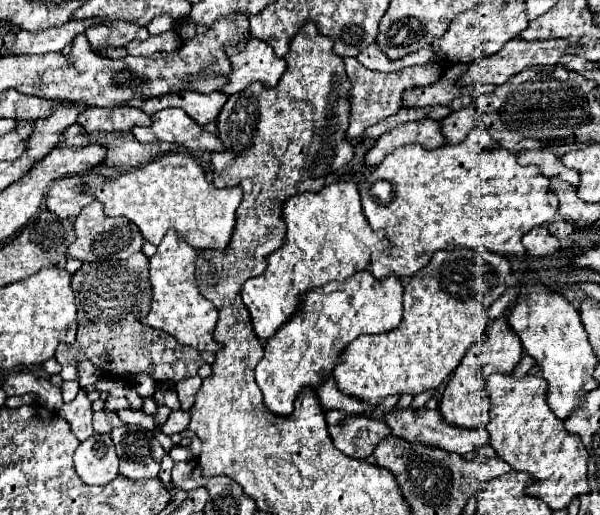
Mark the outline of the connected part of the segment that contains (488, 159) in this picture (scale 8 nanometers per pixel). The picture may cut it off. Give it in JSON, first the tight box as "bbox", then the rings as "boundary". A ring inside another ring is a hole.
{"bbox":[359,127,559,279],"boundary":[[[473,127],[465,141],[457,145],[443,145],[433,151],[425,151],[421,145],[405,145],[395,149],[371,173],[371,181],[367,181],[359,193],[369,225],[385,231],[385,241],[379,243],[381,249],[373,249],[371,253],[371,275],[375,279],[385,279],[389,275],[409,279],[431,261],[435,251],[443,249],[465,247],[507,257],[517,255],[521,259],[527,255],[527,249],[521,243],[523,235],[535,227],[547,225],[559,207],[557,195],[549,189],[549,179],[539,175],[539,169],[533,165],[521,167],[515,153],[501,147],[485,127]],[[377,181],[385,181],[389,185],[387,199],[373,193]]]}

